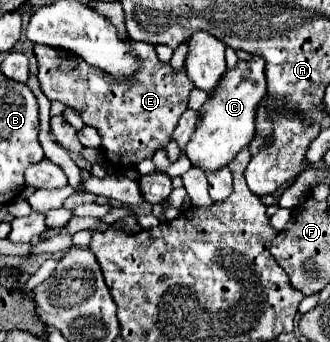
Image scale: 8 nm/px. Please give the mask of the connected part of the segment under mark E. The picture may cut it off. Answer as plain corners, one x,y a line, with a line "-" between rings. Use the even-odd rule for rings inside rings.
131,42
131,48
139,52
139,60
143,60
143,72
139,72
131,84
115,84
97,68
83,64
79,56
55,52
55,48
43,48
43,44
35,44
43,94
49,100
59,100
77,110
83,122
101,134
105,160
115,168
137,166
143,158
153,158
157,150
165,148
181,114
187,110
187,98
193,90
187,74
175,74
169,64
157,58
157,52
151,44

